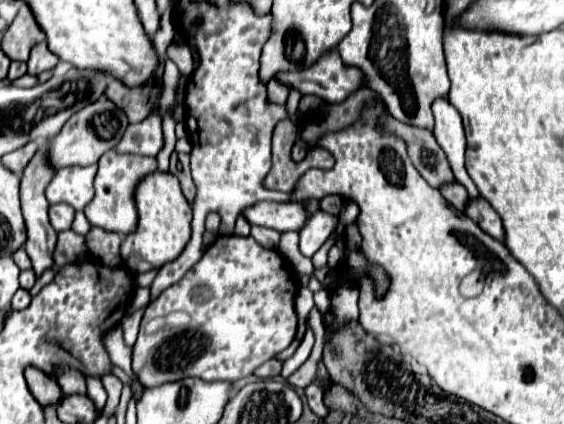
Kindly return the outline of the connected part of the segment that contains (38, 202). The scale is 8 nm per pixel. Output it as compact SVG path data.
M42 144L40 150L34 154L34 158L26 166L26 170L22 174L22 182L20 182L22 214L24 214L24 222L26 222L26 234L28 234L28 240L24 244L24 250L28 252L28 256L32 260L32 268L34 268L36 276L40 276L46 268L52 266L52 252L54 252L54 246L56 246L56 230L48 222L48 200L44 196L44 188L52 180L54 170L46 162L46 156L44 154L46 154L46 144Z

